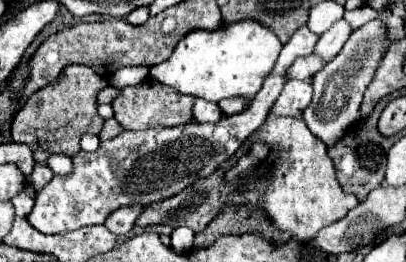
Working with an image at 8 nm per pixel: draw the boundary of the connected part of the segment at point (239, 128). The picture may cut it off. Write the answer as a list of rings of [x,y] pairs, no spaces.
[[[306,25],[300,27],[290,41],[282,47],[282,53],[272,69],[272,73],[264,79],[262,89],[258,91],[258,95],[254,97],[252,105],[248,109],[244,109],[242,113],[230,115],[230,117],[222,117],[218,123],[186,123],[186,125],[176,125],[176,127],[154,127],[154,129],[146,129],[146,131],[122,131],[118,137],[110,139],[110,141],[102,141],[100,147],[94,153],[86,153],[80,151],[78,155],[72,157],[74,163],[74,171],[70,175],[56,175],[46,187],[42,187],[42,191],[36,191],[34,195],[34,209],[28,215],[28,221],[34,229],[38,229],[40,233],[64,233],[64,231],[74,231],[80,229],[84,225],[102,225],[104,219],[116,211],[118,207],[124,205],[150,205],[162,199],[168,199],[176,193],[180,193],[184,187],[192,185],[198,179],[208,177],[210,173],[214,173],[214,169],[226,161],[230,155],[234,155],[234,151],[244,143],[244,139],[254,133],[266,119],[270,107],[274,105],[274,101],[278,99],[284,83],[286,83],[286,71],[288,67],[304,55],[310,55],[316,47],[318,35],[314,35]]]

